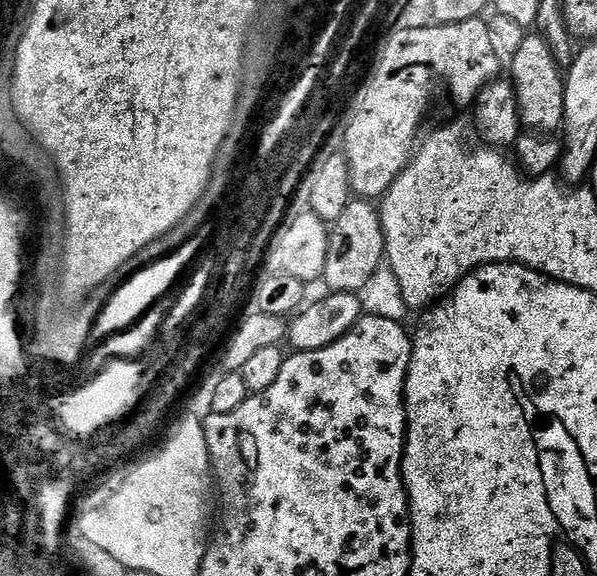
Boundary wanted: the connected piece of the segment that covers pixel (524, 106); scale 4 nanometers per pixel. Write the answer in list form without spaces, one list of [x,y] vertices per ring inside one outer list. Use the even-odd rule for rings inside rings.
[[[527,33],[511,59],[509,78],[517,93],[519,117],[524,128],[535,133],[556,132],[565,113],[564,72],[560,71],[549,45],[539,35]]]

